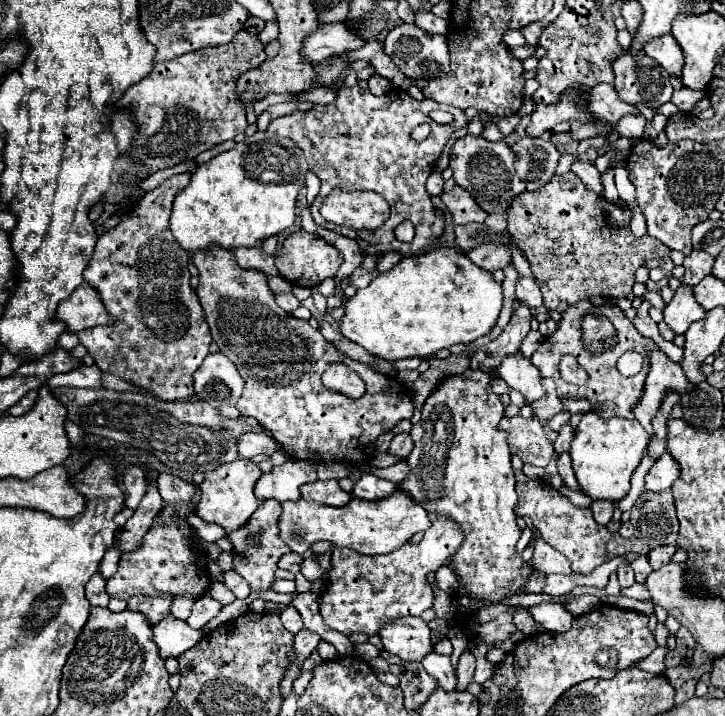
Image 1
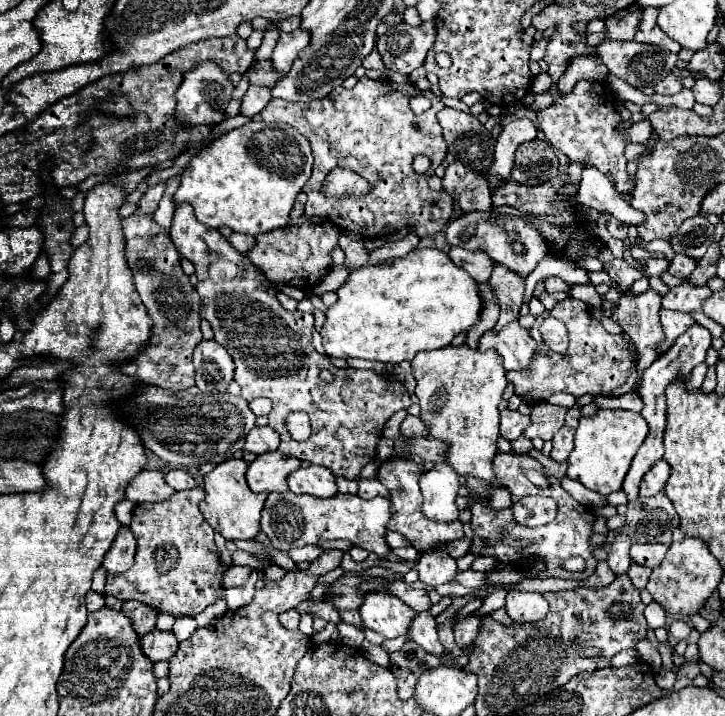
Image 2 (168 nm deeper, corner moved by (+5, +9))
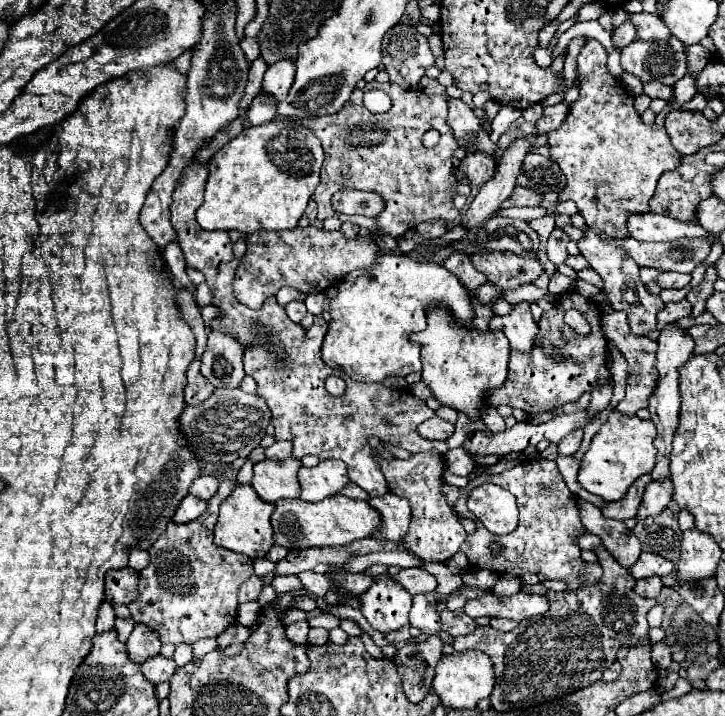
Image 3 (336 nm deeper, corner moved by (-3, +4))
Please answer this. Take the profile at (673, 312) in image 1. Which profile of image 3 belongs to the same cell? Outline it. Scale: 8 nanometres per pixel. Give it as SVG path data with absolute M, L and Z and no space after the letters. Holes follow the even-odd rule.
M668 324L658 338L658 350L656 350L656 370L658 370L658 382L656 390L652 392L648 400L648 410L650 410L650 420L658 428L656 436L656 448L658 448L658 458L656 458L656 468L652 472L652 480L666 480L670 478L670 452L672 452L672 438L678 428L678 410L680 410L680 390L678 390L678 368L692 356L694 340L686 334L686 330L676 328L676 324Z

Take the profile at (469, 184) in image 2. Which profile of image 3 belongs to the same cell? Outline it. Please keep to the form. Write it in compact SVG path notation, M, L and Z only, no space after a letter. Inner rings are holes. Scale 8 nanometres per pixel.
M468 152L460 162L460 170L466 174L466 178L476 188L494 176L496 160L494 156L488 156L484 152Z

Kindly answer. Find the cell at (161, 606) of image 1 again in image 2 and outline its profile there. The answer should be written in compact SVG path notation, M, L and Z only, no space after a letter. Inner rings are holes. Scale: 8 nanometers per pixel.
M126 601L122 605L122 611L132 619L138 635L144 635L156 627L158 613L152 613L150 605L140 605L140 601Z

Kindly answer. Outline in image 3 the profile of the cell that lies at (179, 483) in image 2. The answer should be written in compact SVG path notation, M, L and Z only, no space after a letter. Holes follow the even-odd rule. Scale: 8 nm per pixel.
M202 476L190 486L190 494L196 498L202 498L202 500L208 500L208 498L212 498L212 494L218 492L218 484L220 482L216 476Z

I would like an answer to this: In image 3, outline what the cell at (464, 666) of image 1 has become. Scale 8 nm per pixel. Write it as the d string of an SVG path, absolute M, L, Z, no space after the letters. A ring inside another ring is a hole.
M444 609L440 612L441 629L448 632L450 636L460 636L460 634L472 634L476 628L476 622L468 618L462 609L452 610Z

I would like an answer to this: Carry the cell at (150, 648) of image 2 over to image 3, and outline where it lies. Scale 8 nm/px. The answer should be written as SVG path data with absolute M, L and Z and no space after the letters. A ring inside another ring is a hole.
M156 656L156 658L148 658L148 662L144 662L144 666L140 666L144 678L148 678L152 684L160 684L160 682L168 682L176 670L174 658L164 658L164 656Z

